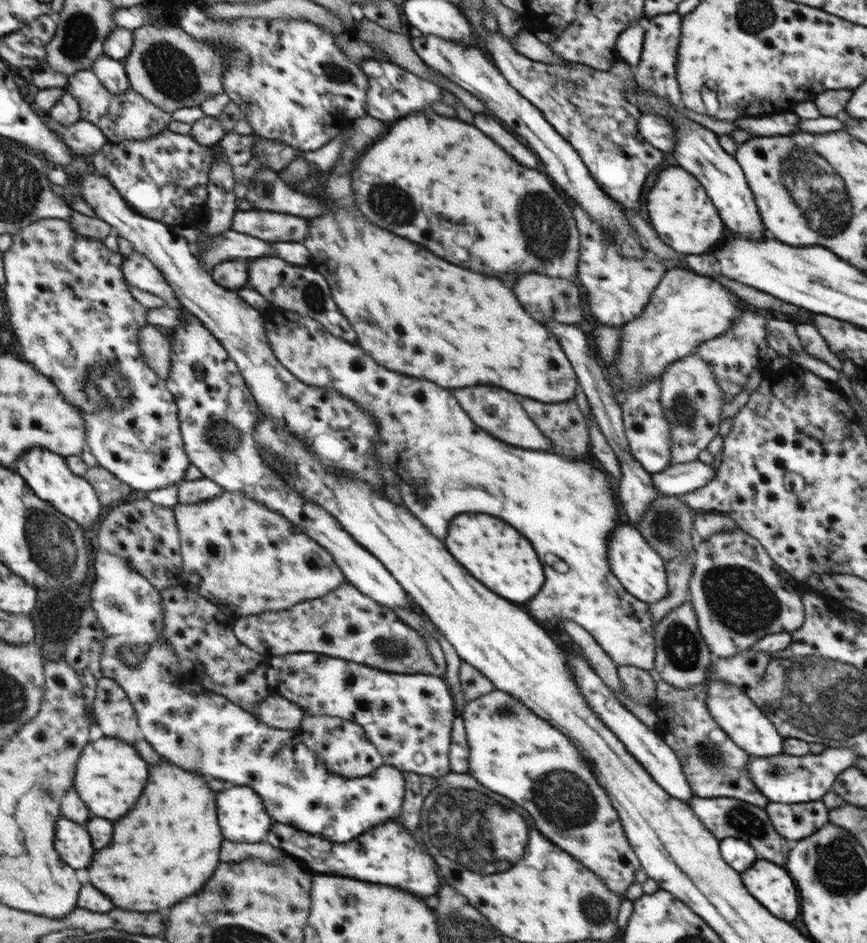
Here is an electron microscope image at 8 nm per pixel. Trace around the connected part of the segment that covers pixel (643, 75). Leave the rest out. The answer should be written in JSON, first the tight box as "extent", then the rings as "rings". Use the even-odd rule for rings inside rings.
{"extent":[632,13,683,106],"rings":[[[659,13],[645,21],[646,25],[646,43],[643,45],[641,61],[635,67],[632,67],[633,79],[637,86],[641,86],[650,94],[655,94],[669,104],[678,106],[683,98],[680,92],[680,85],[676,80],[676,63],[679,42],[682,36],[682,15],[676,13]]]}

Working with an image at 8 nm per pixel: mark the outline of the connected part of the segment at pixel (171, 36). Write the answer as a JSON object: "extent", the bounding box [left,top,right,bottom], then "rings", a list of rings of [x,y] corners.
{"extent":[124,15,231,112],"rings":[[[153,15],[148,25],[144,25],[135,30],[135,47],[131,55],[124,60],[127,66],[128,75],[130,75],[132,90],[143,94],[150,102],[157,104],[166,112],[176,112],[181,108],[194,108],[202,106],[204,101],[216,94],[226,92],[226,65],[230,54],[231,44],[229,42],[209,42],[209,40],[200,40],[184,29],[178,23],[157,24],[155,22],[162,17]]]}

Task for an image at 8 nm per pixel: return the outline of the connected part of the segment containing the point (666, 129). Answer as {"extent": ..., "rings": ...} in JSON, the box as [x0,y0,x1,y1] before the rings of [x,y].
{"extent":[638,112,677,153],"rings":[[[646,112],[639,118],[638,130],[652,146],[665,153],[675,147],[677,126],[670,119]]]}

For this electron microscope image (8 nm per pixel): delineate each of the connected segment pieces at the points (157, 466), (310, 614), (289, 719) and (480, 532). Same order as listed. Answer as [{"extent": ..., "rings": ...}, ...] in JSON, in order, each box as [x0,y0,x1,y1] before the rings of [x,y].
[{"extent":[5,218,193,492],"rings":[[[48,218],[28,226],[28,229],[15,234],[14,238],[14,246],[5,253],[7,269],[5,298],[11,322],[10,326],[12,326],[12,330],[14,330],[14,334],[16,334],[24,350],[25,358],[45,375],[48,375],[63,390],[68,402],[72,402],[81,410],[80,414],[86,419],[89,448],[103,467],[111,470],[123,482],[132,484],[138,490],[152,492],[168,489],[171,485],[182,484],[186,481],[193,462],[191,456],[188,455],[187,445],[184,441],[180,407],[175,394],[169,389],[167,379],[162,378],[144,358],[141,338],[142,330],[145,326],[150,325],[150,309],[144,306],[144,303],[140,302],[131,291],[124,270],[127,257],[121,251],[113,251],[105,240],[80,234],[72,228],[70,220]]]},{"extent":[235,583,439,674],"rings":[[[344,583],[325,597],[315,598],[284,610],[241,618],[235,624],[240,640],[268,657],[290,652],[320,652],[348,658],[394,674],[439,673],[426,642],[394,610],[365,595],[355,584]]]},{"extent":[252,694,306,730],"rings":[[[274,694],[261,702],[252,713],[272,728],[295,730],[302,726],[306,711],[292,699]]]},{"extent":[444,514,544,604],"rings":[[[460,514],[456,526],[452,526],[452,534],[448,534],[448,542],[444,540],[444,543],[472,574],[476,574],[476,578],[480,578],[480,582],[484,582],[484,586],[492,586],[496,594],[504,594],[512,598],[512,602],[525,604],[544,584],[544,570],[532,544],[500,518],[488,514]]]}]

